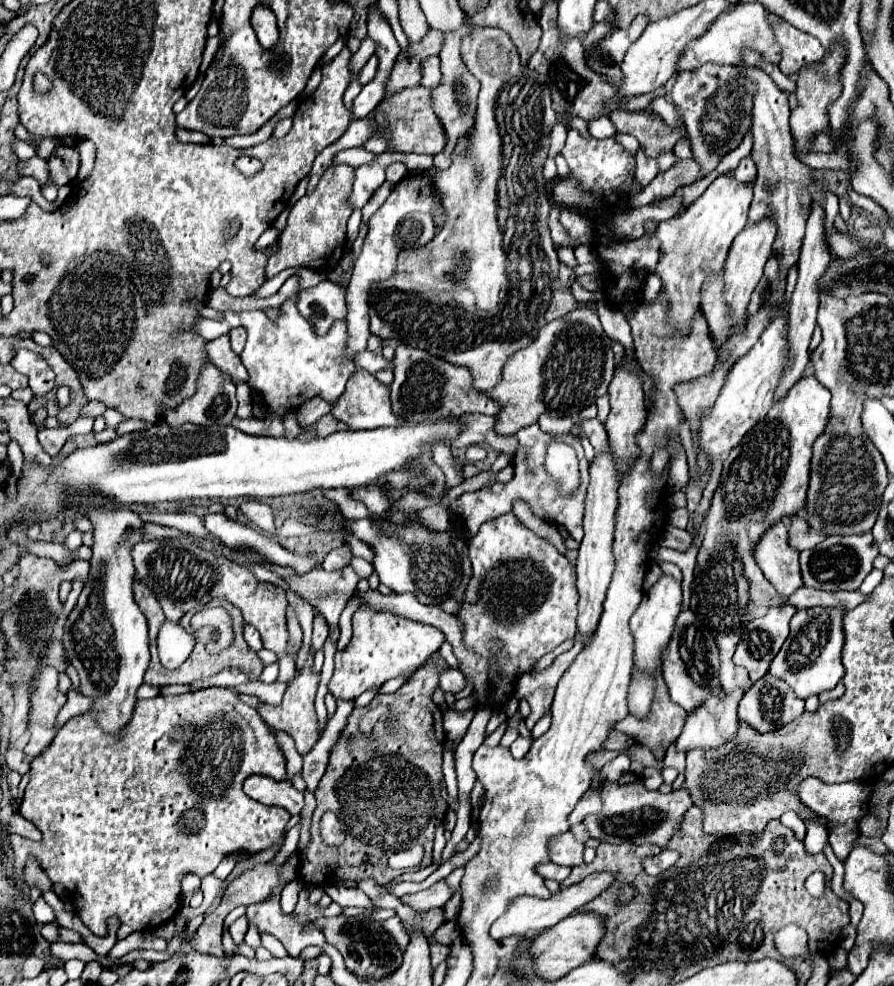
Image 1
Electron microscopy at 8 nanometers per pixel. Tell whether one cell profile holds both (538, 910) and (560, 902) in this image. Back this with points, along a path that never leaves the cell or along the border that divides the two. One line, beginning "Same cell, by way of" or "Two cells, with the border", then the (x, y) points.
Same cell, by way of (549, 904)

